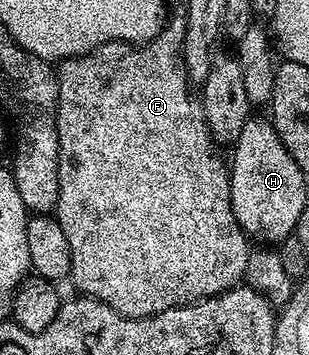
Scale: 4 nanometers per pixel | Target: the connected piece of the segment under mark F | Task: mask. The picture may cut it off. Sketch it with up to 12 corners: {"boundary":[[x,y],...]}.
{"boundary":[[185,20],[62,58],[55,218],[129,319],[250,240]]}

